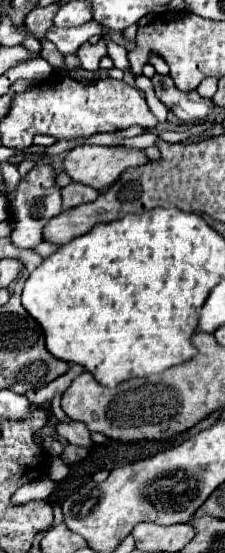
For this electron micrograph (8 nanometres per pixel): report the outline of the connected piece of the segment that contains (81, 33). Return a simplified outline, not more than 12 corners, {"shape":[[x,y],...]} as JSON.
{"shape":[[100,23],[80,27],[52,27],[46,37],[62,55],[76,53],[92,35],[100,35]]}

